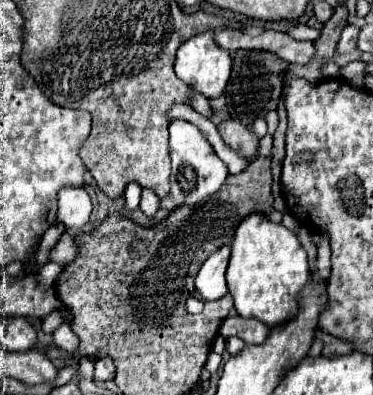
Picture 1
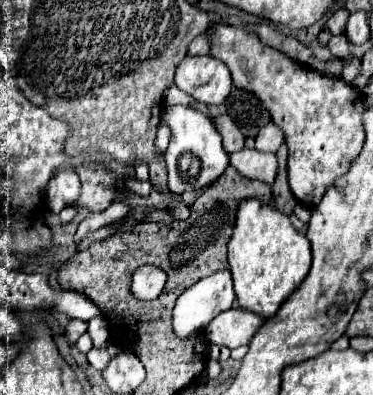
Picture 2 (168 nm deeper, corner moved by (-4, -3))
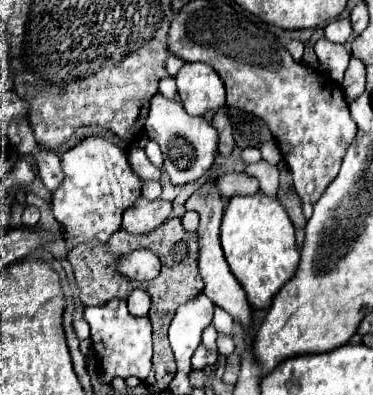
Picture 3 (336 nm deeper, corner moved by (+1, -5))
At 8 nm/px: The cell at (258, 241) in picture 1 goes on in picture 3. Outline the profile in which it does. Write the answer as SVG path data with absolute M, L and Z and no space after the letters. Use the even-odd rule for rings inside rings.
M263 192L253 196L233 196L229 200L221 224L221 246L233 276L243 286L247 302L255 310L269 308L275 292L295 276L299 266L295 226L283 206Z

